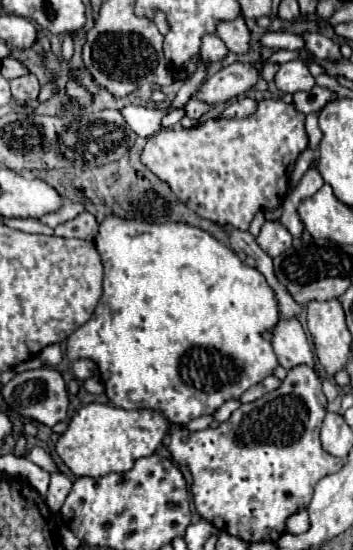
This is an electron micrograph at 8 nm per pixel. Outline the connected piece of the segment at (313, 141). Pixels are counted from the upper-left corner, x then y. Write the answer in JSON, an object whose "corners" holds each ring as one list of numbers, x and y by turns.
{"corners":[[309,114,307,122,305,122,305,130,307,130,307,136,309,136,309,148,311,150,317,150,321,136,323,136,321,130,319,130,319,124,317,124,317,116,319,114]]}

